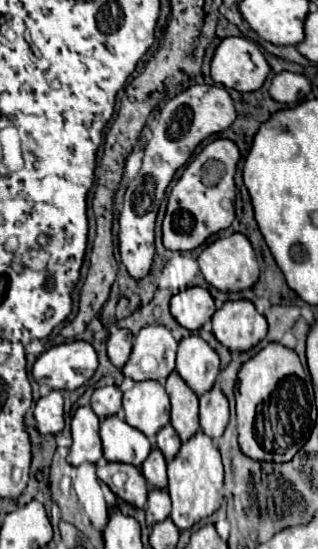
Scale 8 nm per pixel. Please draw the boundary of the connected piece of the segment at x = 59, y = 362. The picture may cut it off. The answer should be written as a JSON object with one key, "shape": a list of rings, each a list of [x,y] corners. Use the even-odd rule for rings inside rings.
{"shape":[[[85,341],[51,347],[33,365],[33,379],[55,391],[73,391],[85,385],[97,371],[97,353]]]}

